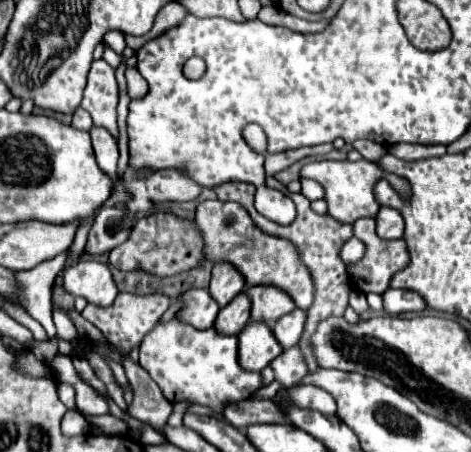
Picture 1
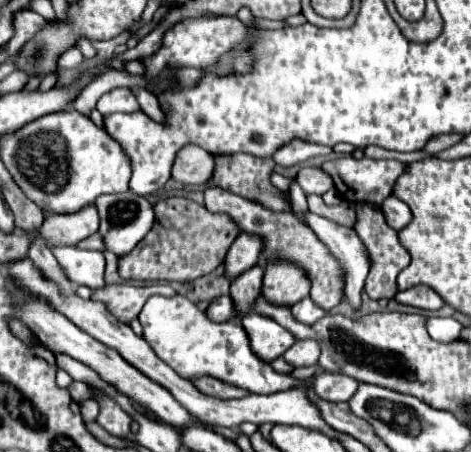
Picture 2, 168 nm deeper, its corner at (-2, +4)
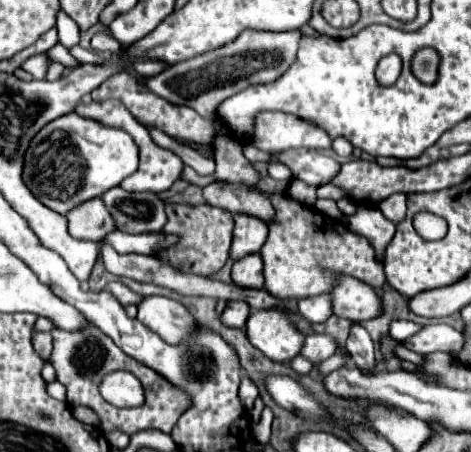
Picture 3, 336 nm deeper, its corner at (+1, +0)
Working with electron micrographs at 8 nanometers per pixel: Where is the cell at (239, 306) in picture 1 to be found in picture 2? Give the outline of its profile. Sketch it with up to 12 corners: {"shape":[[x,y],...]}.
{"shape":[[255,265],[231,281],[237,317],[261,295],[263,269]]}

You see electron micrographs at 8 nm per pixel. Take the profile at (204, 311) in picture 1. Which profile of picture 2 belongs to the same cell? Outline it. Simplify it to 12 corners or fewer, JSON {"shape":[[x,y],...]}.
{"shape":[[217,297],[207,307],[211,321],[229,321],[235,315],[231,297]]}

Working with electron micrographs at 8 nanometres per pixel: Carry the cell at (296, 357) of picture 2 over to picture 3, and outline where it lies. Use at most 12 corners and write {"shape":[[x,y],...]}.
{"shape":[[332,335],[306,337],[302,355],[312,363],[332,357],[338,341]]}

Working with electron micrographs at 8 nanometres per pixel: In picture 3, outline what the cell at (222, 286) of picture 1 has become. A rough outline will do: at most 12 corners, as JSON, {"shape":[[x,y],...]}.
{"shape":[[234,215],[230,257],[258,253],[268,227],[258,217]]}

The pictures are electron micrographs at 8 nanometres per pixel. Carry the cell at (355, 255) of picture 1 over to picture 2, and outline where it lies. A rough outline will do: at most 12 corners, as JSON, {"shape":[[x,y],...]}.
{"shape":[[313,213],[307,223],[341,263],[359,309],[369,251],[359,235]]}

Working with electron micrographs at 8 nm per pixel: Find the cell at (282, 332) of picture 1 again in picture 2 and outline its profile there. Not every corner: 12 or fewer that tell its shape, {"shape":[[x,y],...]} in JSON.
{"shape":[[309,297],[291,307],[297,321],[313,325],[325,315]]}

